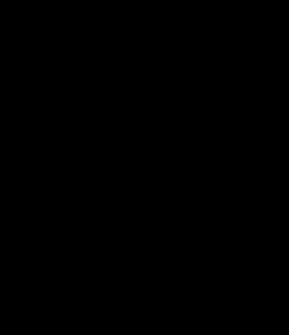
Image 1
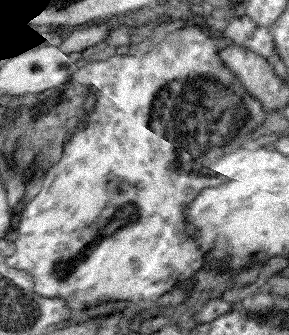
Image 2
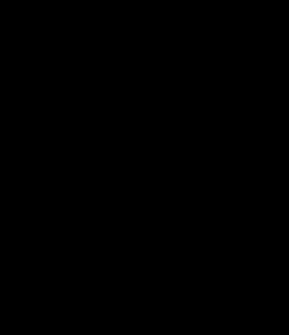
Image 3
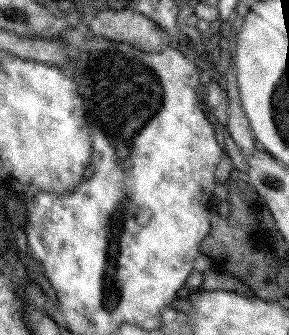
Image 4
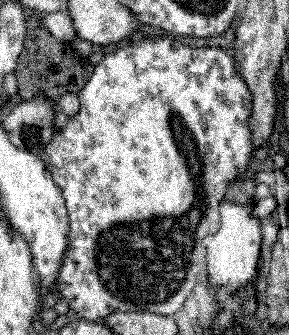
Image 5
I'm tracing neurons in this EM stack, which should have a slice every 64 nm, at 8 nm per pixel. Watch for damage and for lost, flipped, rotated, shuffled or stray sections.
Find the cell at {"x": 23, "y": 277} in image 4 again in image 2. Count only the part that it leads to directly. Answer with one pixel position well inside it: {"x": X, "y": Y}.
{"x": 149, "y": 326}

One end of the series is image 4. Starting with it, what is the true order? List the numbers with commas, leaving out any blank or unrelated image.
4, 2, 5

